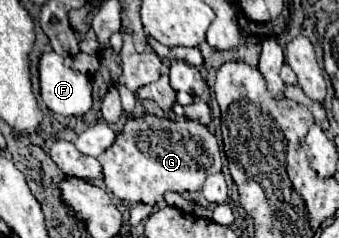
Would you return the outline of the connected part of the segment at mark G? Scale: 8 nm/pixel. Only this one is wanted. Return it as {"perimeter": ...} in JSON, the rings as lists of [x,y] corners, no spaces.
{"perimeter":[[[156,115],[128,119],[114,145],[108,147],[98,161],[102,165],[104,187],[110,193],[130,203],[148,205],[162,201],[164,191],[200,191],[206,175],[218,173],[222,165],[220,145],[202,123],[190,119],[170,121]]]}

